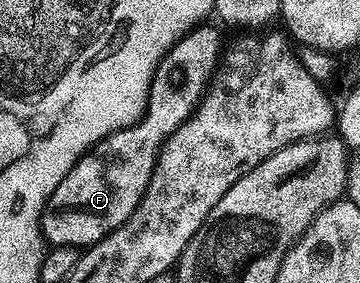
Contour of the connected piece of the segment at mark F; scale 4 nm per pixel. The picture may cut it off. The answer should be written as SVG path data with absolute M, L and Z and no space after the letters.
M203 25L189 31L176 45L172 45L169 57L162 60L162 64L154 74L154 86L152 88L152 101L146 106L146 113L141 121L131 127L121 127L119 131L113 131L108 137L104 137L86 154L72 165L68 177L56 185L52 197L46 202L46 210L42 213L42 238L47 244L55 247L76 247L85 249L98 243L108 233L112 233L140 205L144 197L144 189L148 189L148 181L152 177L152 169L158 160L158 150L162 142L171 135L180 124L185 121L208 86L208 80L213 76L219 62L220 54L224 49L224 39L218 36L218 31L211 25Z

